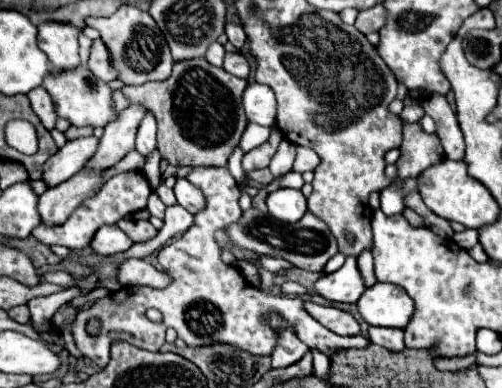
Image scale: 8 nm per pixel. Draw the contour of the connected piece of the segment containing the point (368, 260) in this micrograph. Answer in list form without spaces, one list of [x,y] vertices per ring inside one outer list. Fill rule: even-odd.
[[[364,250],[364,252],[358,256],[358,270],[360,270],[360,274],[362,274],[362,278],[364,278],[364,284],[366,284],[366,286],[372,286],[372,284],[376,282],[370,250]]]

